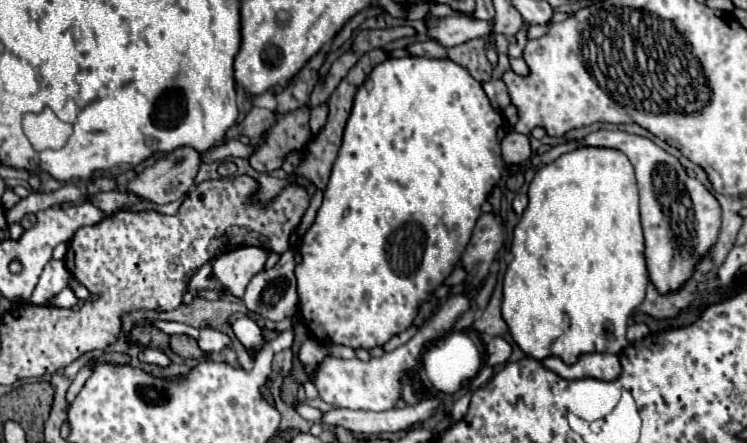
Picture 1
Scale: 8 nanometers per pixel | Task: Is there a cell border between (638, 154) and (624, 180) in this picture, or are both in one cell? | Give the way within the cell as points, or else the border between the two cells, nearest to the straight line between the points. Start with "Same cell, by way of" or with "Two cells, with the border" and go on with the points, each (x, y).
Two cells, with the border (547, 165), (556, 161), (564, 153), (575, 151), (580, 147), (617, 149), (624, 153), (635, 171), (639, 191), (639, 212), (644, 236), (645, 257)

